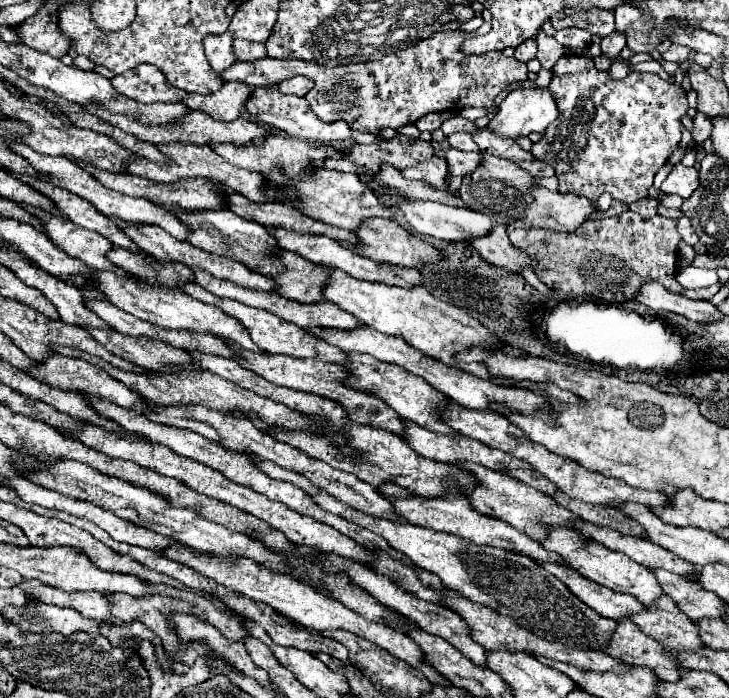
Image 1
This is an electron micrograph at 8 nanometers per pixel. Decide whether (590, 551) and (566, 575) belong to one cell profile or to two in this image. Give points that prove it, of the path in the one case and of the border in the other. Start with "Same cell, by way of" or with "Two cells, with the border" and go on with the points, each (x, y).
Two cells, with the border (564, 564), (574, 569), (575, 573), (580, 573), (583, 577), (596, 582), (596, 584), (606, 586), (606, 588), (610, 588), (614, 592), (625, 594)

